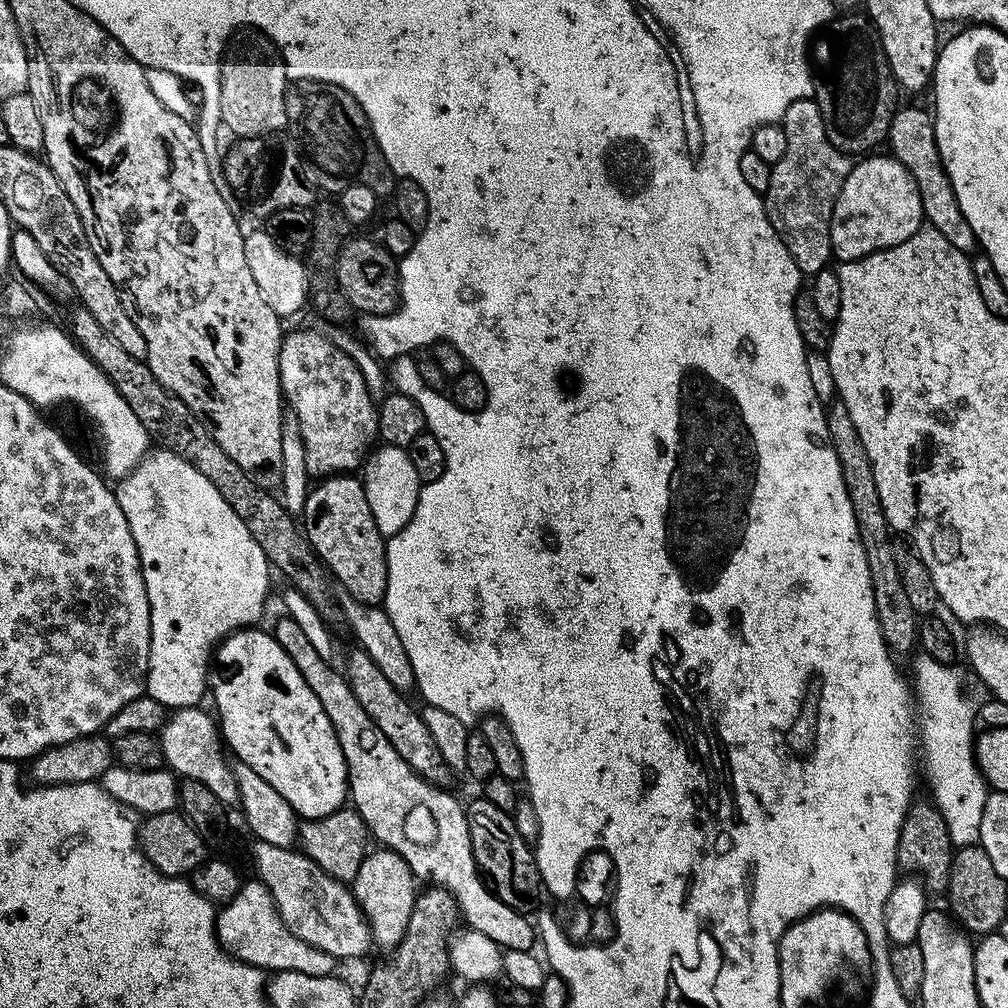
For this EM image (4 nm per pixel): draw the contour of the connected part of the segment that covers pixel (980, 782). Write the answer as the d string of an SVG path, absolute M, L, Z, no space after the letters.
M921 655L919 657L920 661L916 664L916 696L920 699L920 720L924 725L920 728L920 744L924 747L924 772L928 775L928 784L932 788L937 788L935 799L939 801L938 807L941 812L944 813L944 818L948 822L948 833L950 834L950 840L953 847L960 848L963 846L972 846L977 843L980 839L980 810L982 805L986 802L988 793L990 791L985 779L980 774L980 768L976 765L974 759L974 731L972 732L972 727L978 724L978 704L977 701L972 701L970 697L964 693L964 680L955 671L957 670L951 664L943 664L938 662L934 658L929 656Z

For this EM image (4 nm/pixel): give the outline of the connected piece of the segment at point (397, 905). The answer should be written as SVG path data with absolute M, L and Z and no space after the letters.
M378 848L374 853L371 851L364 857L352 883L352 889L353 896L368 919L373 943L388 948L387 950L396 947L409 925L410 914L413 913L418 894L418 882L406 866L406 860L385 848Z

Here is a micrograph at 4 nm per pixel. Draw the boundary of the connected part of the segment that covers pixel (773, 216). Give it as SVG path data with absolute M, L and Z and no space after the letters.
M815 99L791 104L784 115L782 127L786 134L786 154L782 154L782 158L772 165L770 186L762 194L764 209L801 273L811 278L829 267L833 259L830 242L832 211L854 160L849 153L839 152L834 142L826 138L822 110L818 110Z

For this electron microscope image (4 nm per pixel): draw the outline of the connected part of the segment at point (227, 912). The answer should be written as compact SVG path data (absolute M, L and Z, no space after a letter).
M258 878L245 879L237 896L219 909L216 937L228 955L266 972L296 972L315 977L331 976L337 957L302 942L286 925L276 909L270 890Z

